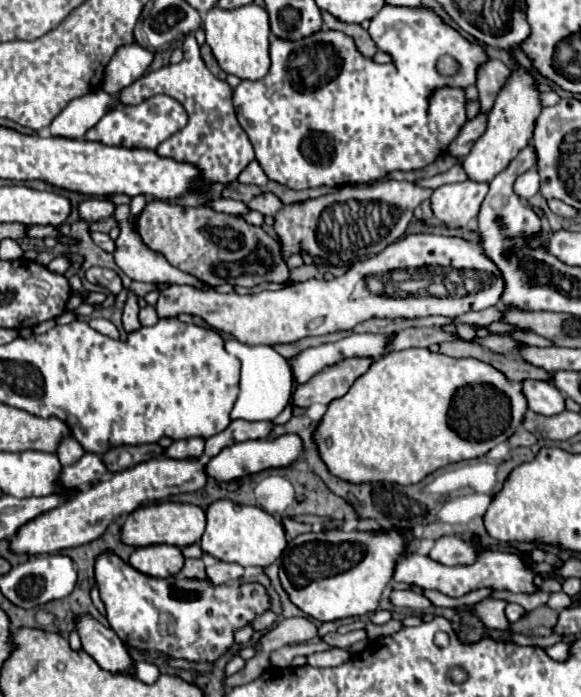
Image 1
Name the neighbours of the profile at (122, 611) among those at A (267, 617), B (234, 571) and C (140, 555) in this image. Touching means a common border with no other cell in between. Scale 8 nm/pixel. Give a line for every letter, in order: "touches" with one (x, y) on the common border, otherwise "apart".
A: touches (258, 614)
B: touches (222, 584)
C: touches (146, 574)

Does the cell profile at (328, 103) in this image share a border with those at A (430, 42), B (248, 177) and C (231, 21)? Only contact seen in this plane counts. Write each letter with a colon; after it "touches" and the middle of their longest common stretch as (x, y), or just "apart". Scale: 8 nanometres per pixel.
A: touches (418, 89)
B: touches (262, 169)
C: touches (269, 65)

